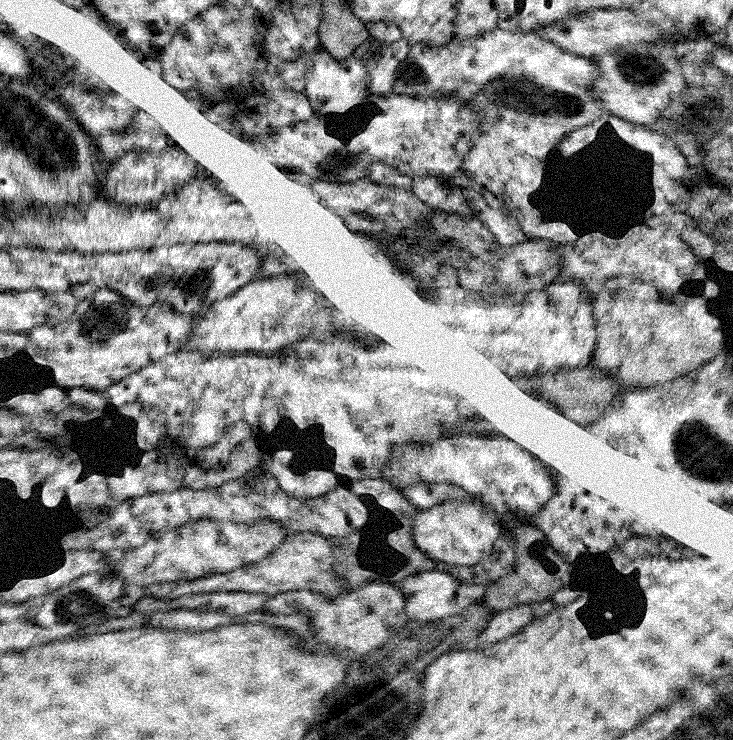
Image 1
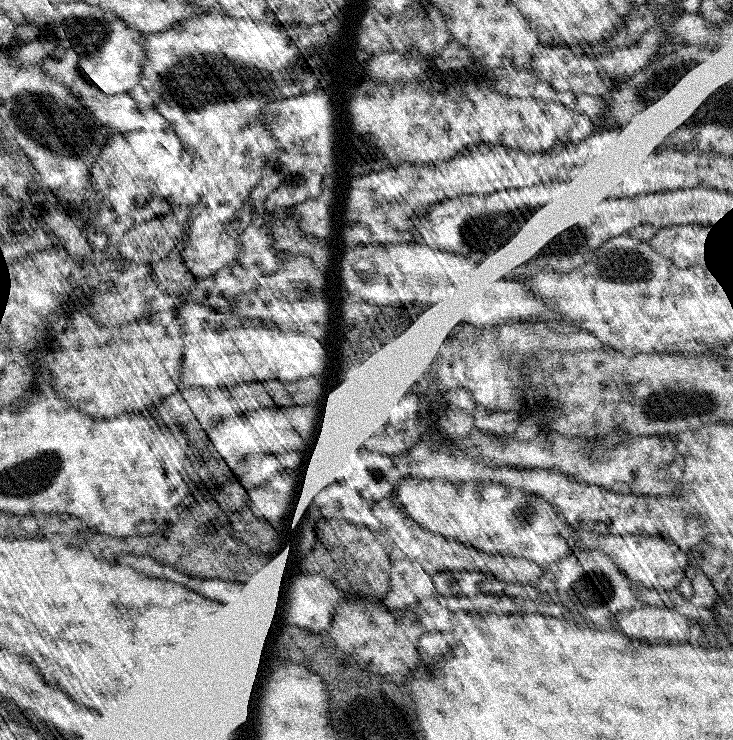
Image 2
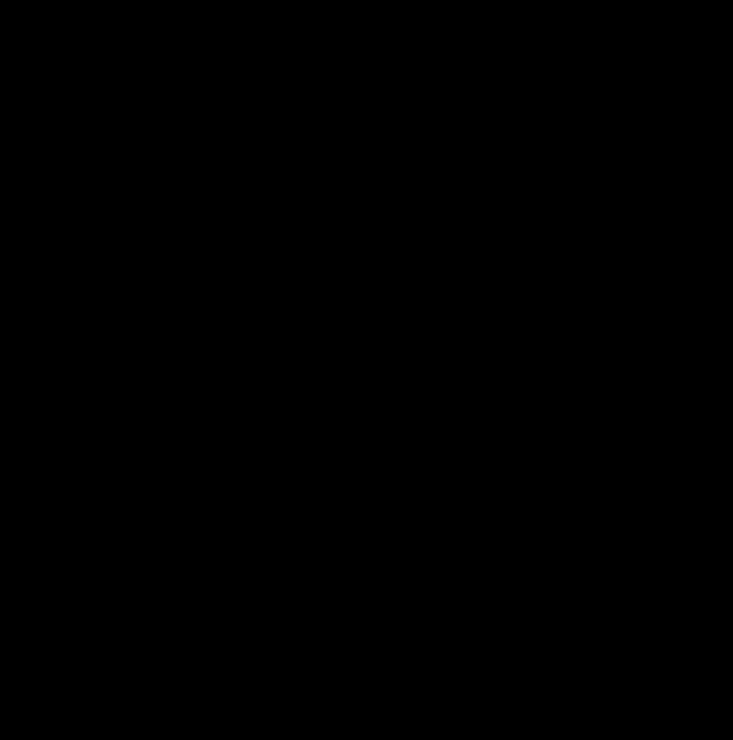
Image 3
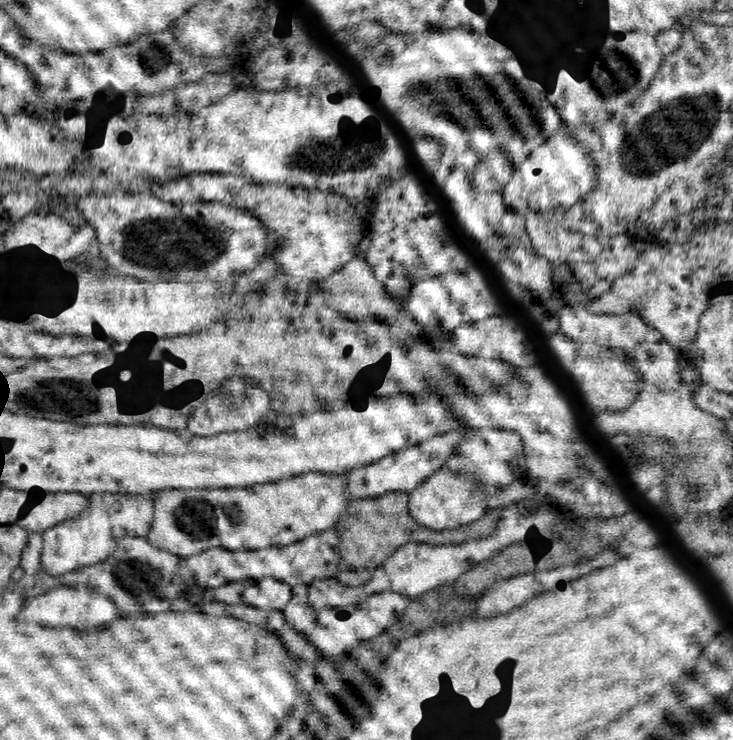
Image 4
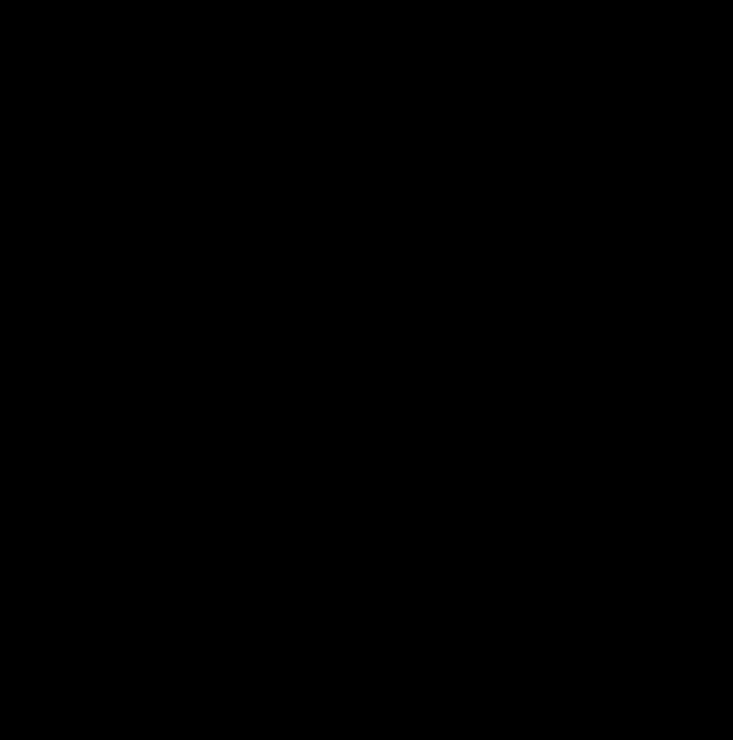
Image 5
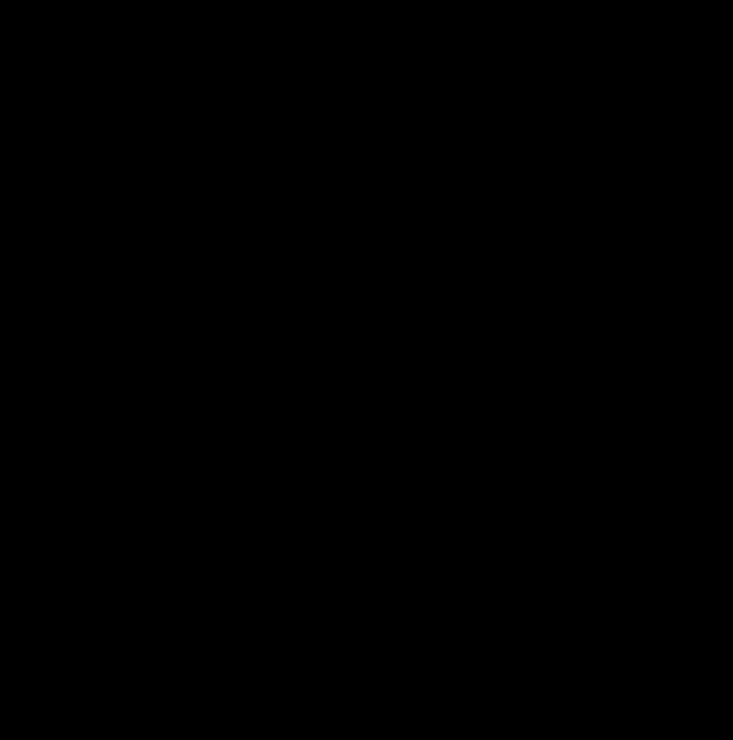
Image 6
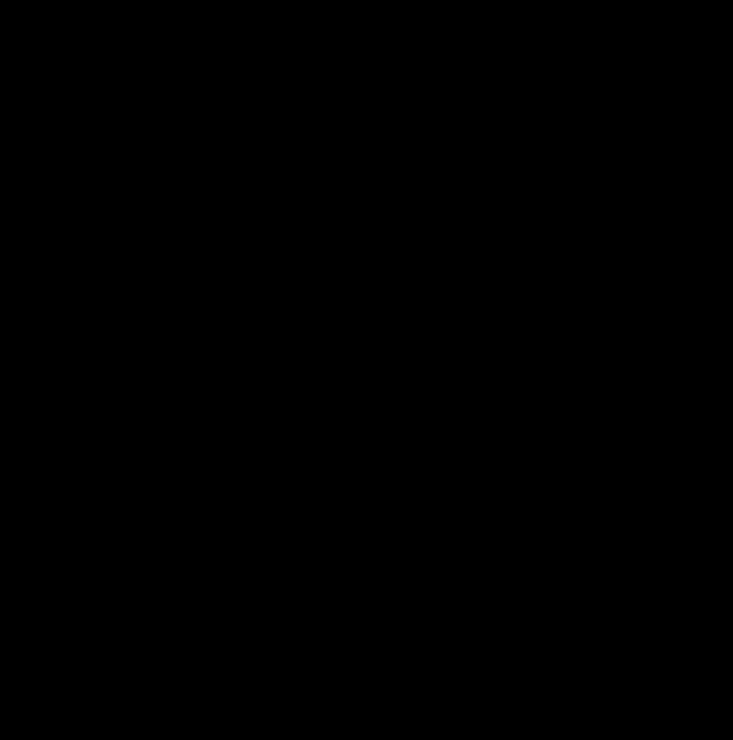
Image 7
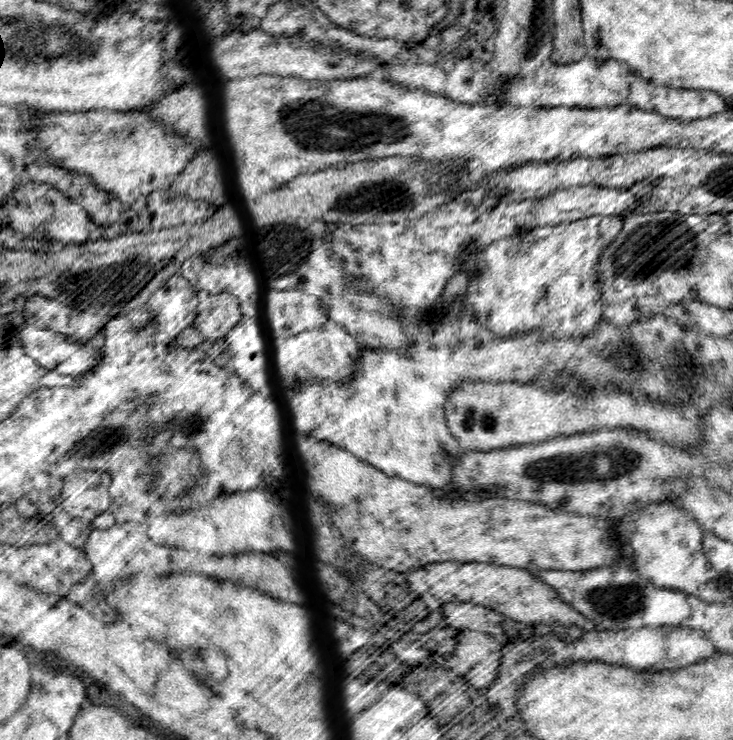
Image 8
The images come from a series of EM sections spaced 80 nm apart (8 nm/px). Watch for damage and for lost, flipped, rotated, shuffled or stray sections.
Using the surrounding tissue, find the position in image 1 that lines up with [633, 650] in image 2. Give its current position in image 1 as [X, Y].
[19, 661]

